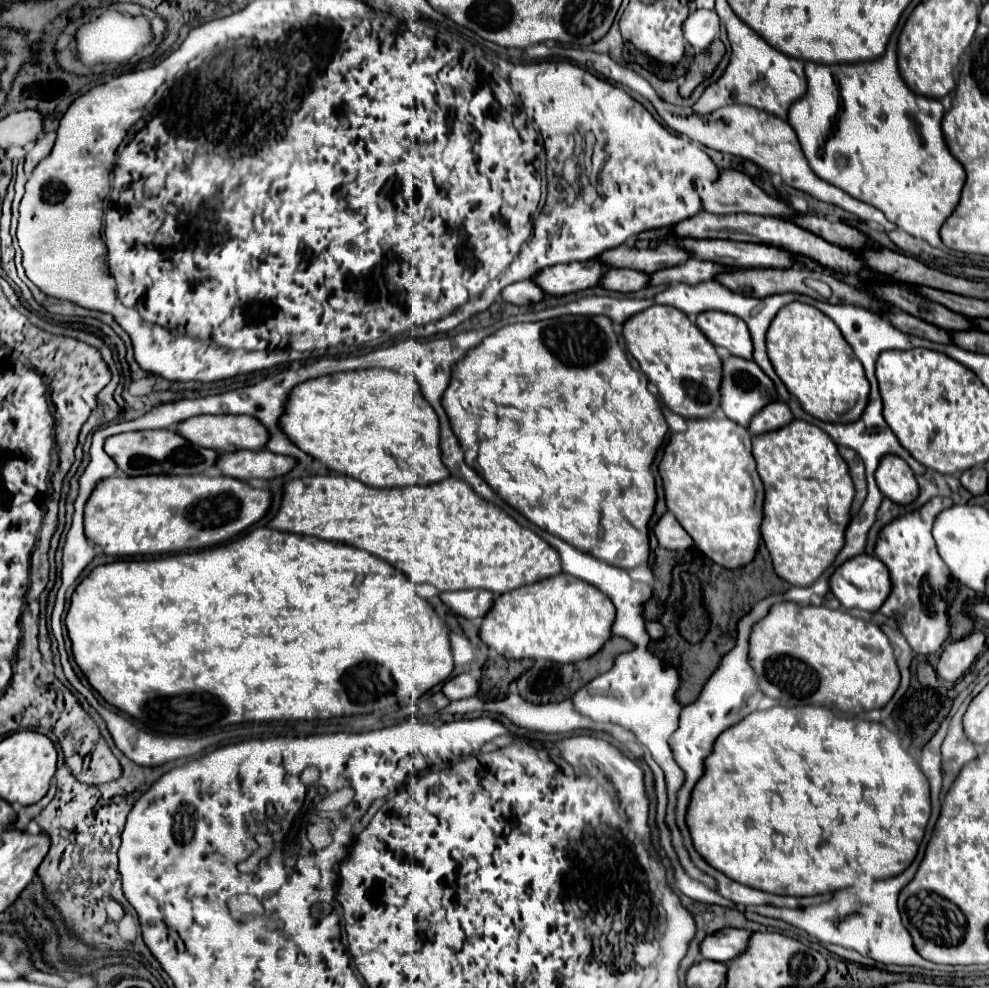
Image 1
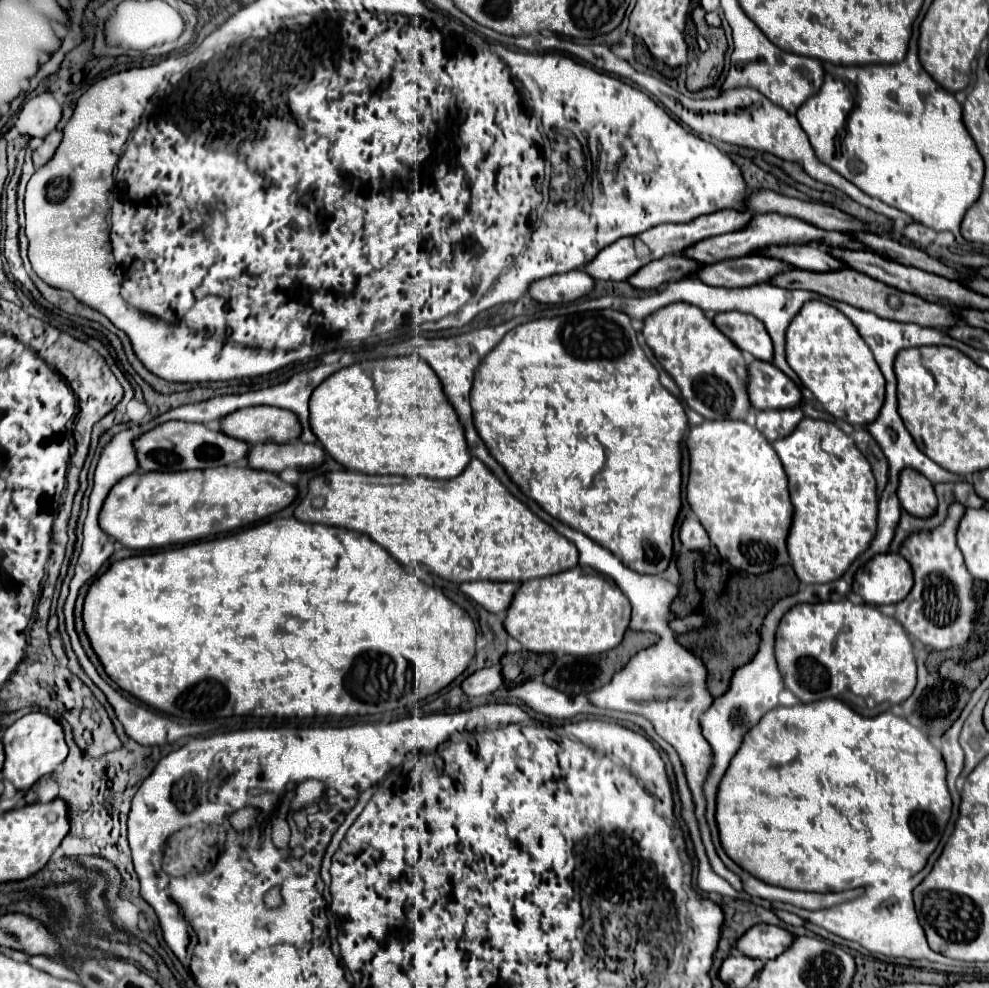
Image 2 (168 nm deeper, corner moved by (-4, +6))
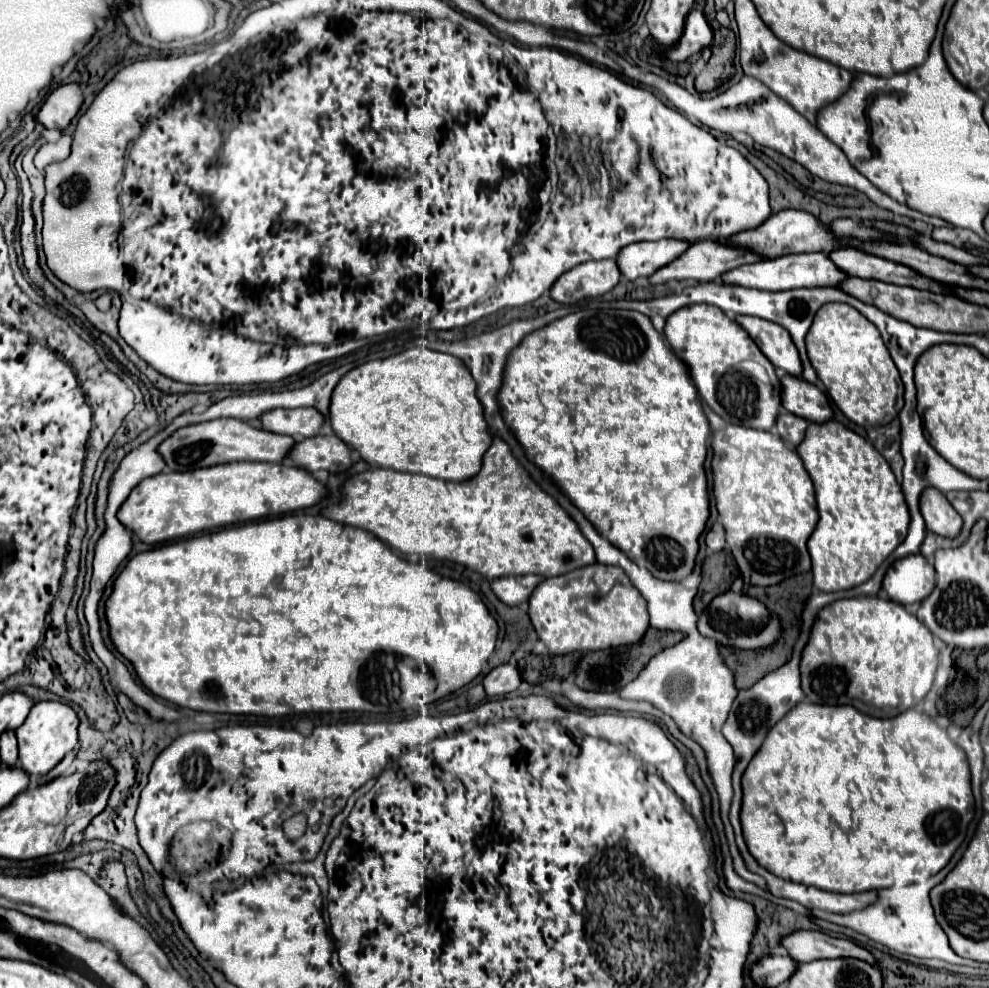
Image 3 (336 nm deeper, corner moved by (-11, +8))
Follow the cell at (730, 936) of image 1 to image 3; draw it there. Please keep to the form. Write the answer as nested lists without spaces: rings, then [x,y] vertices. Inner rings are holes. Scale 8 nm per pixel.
[[[811,930],[793,932],[781,944],[783,948],[787,948],[789,956],[795,958],[799,964],[825,958],[857,958],[867,960],[875,968],[879,964],[879,960],[869,950],[857,946],[847,938],[833,938],[825,932],[811,932]]]

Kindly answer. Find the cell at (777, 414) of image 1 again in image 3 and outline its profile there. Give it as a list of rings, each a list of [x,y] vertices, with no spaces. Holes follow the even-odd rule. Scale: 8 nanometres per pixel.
[[[783,412],[777,418],[777,432],[791,448],[797,448],[801,444],[801,440],[805,438],[807,426],[809,426],[807,420],[803,420],[791,412]]]

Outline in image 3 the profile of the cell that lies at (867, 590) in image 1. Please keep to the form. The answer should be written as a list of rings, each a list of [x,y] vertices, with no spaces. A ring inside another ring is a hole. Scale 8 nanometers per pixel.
[[[921,554],[897,560],[885,574],[883,590],[899,604],[923,602],[935,588],[935,568]]]

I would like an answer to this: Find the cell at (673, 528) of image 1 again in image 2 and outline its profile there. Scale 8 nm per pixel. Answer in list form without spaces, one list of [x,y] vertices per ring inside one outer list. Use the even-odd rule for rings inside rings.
[[[684,518],[682,520],[680,530],[678,530],[678,536],[680,536],[682,546],[688,548],[688,550],[706,550],[710,546],[710,540],[708,540],[706,530],[694,518]]]

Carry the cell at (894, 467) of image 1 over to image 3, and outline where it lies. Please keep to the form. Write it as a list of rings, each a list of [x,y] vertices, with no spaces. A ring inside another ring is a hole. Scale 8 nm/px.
[[[927,488],[923,492],[921,514],[925,518],[929,532],[935,532],[935,534],[945,536],[945,538],[959,536],[963,520],[939,490]]]

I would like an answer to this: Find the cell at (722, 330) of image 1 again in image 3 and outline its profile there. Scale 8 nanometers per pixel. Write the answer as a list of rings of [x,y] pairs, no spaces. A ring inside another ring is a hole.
[[[737,316],[737,322],[749,332],[749,336],[755,340],[755,344],[761,348],[761,352],[771,360],[775,368],[791,376],[801,376],[803,366],[799,352],[783,326],[755,316]]]

